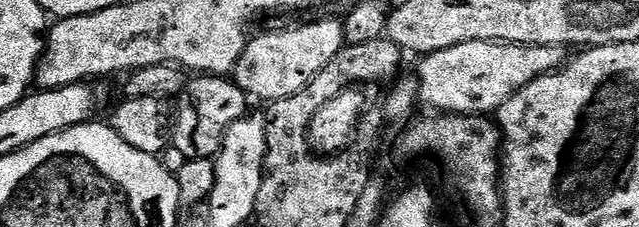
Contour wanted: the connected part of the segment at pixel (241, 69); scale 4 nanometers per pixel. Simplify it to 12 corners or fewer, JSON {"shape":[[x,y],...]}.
{"shape":[[343,21],[252,36],[233,80],[248,98],[303,92],[343,50]]}

